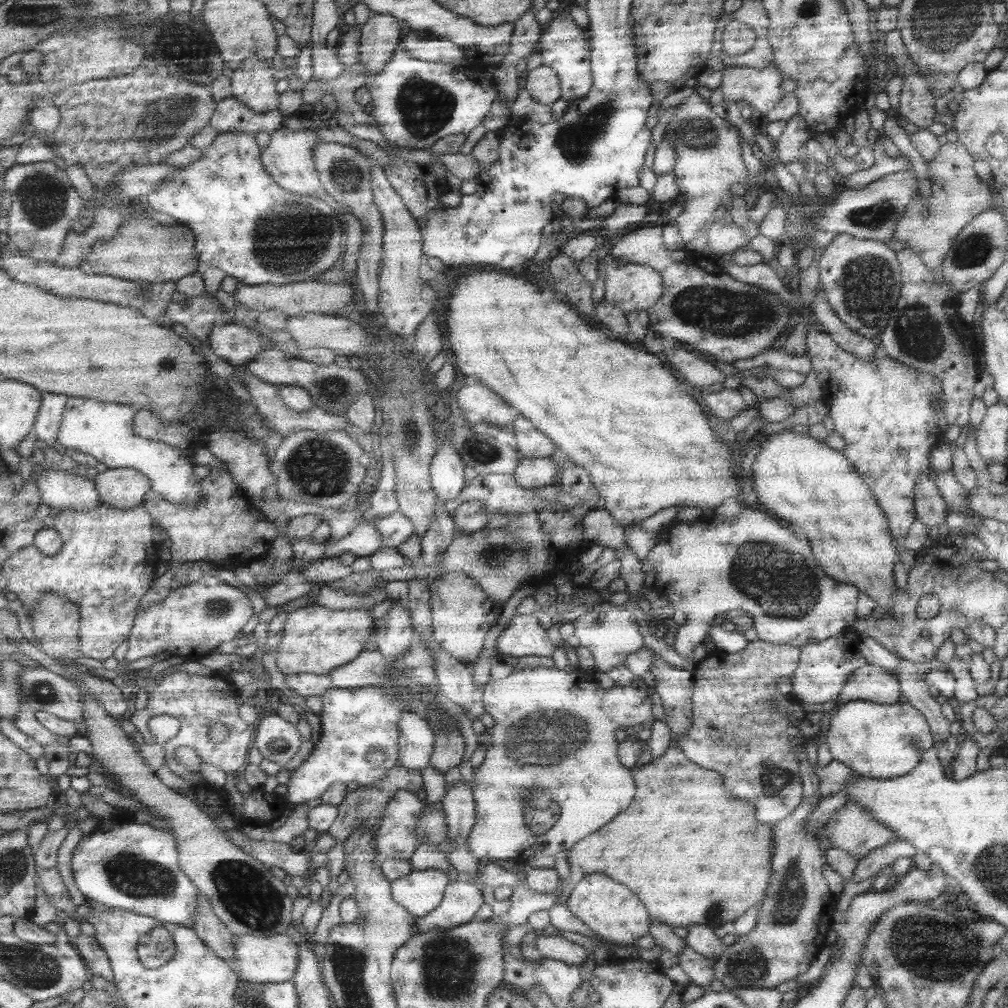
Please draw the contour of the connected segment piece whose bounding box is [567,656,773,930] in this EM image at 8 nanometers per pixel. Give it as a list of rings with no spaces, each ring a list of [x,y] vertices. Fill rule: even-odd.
[[[656,656],[650,672],[654,675],[654,690],[664,705],[664,721],[670,728],[671,743],[662,756],[631,769],[636,782],[632,806],[620,812],[620,816],[604,828],[579,840],[567,850],[567,860],[571,866],[580,866],[584,875],[602,872],[632,888],[652,920],[666,924],[670,929],[701,925],[716,930],[726,923],[734,923],[748,908],[761,904],[765,897],[771,876],[772,829],[768,824],[758,824],[759,821],[754,818],[755,806],[750,802],[728,800],[722,784],[724,778],[719,772],[698,768],[680,747],[672,746],[672,738],[692,727],[693,671],[673,667]],[[712,816],[724,816],[726,820],[706,820]]]

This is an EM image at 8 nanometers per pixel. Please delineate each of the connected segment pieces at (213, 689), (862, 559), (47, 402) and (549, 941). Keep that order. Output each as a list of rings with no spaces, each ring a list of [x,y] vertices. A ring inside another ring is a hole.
[[[176,672],[164,678],[158,685],[153,686],[149,692],[149,701],[146,708],[132,711],[129,718],[136,725],[137,729],[143,733],[145,739],[150,744],[156,744],[157,738],[150,730],[150,721],[156,716],[169,715],[180,719],[182,730],[172,740],[165,745],[167,754],[167,763],[174,772],[182,776],[186,781],[197,783],[204,779],[201,774],[191,772],[186,766],[178,761],[176,748],[180,746],[190,746],[197,751],[197,754],[208,764],[217,766],[228,774],[238,777],[244,773],[248,766],[250,749],[255,746],[257,736],[256,726],[248,724],[240,716],[240,702],[238,702],[238,693],[240,686],[226,681],[226,679],[217,676],[198,676],[198,674],[188,674],[188,672]],[[216,723],[224,723],[228,727],[228,736],[222,743],[217,743],[212,737],[210,731]]]
[[[782,430],[771,435],[766,446],[758,452],[758,458],[752,468],[754,490],[758,494],[760,504],[764,504],[778,518],[798,526],[808,534],[818,534],[814,538],[812,552],[818,560],[820,568],[834,580],[855,586],[859,592],[869,596],[875,606],[881,606],[888,614],[895,602],[894,564],[896,564],[898,542],[890,534],[890,527],[885,512],[882,512],[873,492],[865,480],[856,474],[853,464],[842,453],[833,450],[825,442],[810,437],[805,430]]]
[[[47,393],[43,396],[43,407],[33,430],[37,438],[46,442],[47,446],[59,441],[66,406],[68,406],[66,394]]]
[[[558,934],[537,937],[536,946],[542,957],[566,964],[584,964],[590,951]]]

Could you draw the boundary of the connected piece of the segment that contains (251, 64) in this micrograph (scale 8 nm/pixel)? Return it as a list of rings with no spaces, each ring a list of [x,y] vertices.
[[[263,56],[248,59],[234,71],[233,96],[256,112],[268,113],[280,108],[282,94],[274,78],[275,68]]]

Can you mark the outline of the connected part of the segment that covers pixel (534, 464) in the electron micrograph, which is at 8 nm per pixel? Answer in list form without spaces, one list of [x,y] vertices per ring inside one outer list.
[[[524,457],[512,475],[524,488],[540,489],[555,484],[557,472],[557,464],[552,458]]]

